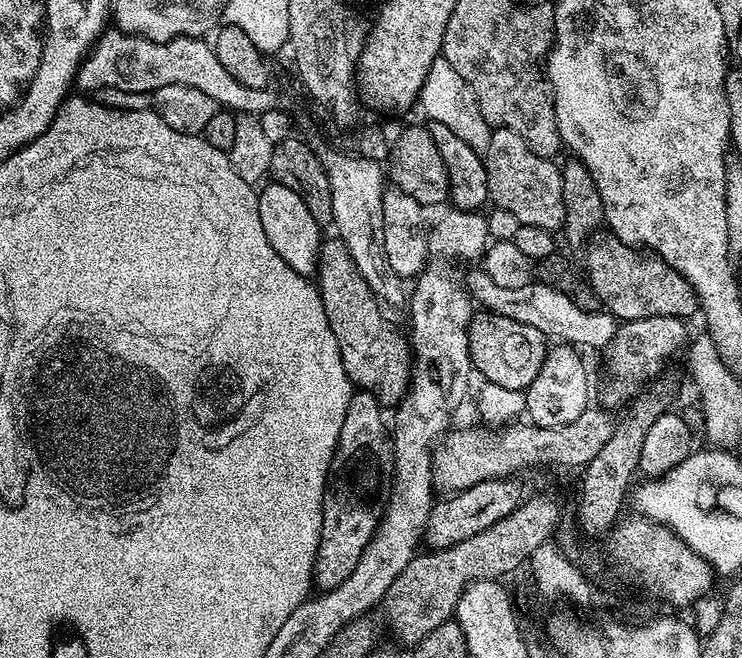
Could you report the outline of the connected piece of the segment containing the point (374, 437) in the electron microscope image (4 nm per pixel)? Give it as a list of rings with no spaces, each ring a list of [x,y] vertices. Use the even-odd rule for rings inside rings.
[[[363,390],[353,391],[350,406],[346,406],[346,419],[342,422],[342,434],[338,434],[328,487],[324,489],[322,534],[312,571],[315,587],[320,592],[342,586],[342,582],[354,574],[354,566],[358,566],[380,525],[386,485],[392,475],[390,432],[380,411],[380,401],[371,392]]]

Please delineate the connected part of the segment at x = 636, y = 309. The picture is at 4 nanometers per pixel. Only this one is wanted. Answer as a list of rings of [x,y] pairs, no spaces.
[[[600,230],[588,240],[583,249],[586,279],[596,291],[601,305],[616,317],[627,322],[638,318],[697,315],[698,301],[695,290],[670,265],[655,254],[641,254],[623,244],[610,230]]]

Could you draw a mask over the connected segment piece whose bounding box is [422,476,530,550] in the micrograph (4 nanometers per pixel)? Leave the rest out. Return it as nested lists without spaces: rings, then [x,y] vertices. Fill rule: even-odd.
[[[506,476],[502,480],[487,480],[474,486],[464,488],[460,492],[449,495],[449,500],[433,503],[432,513],[422,533],[423,539],[428,540],[428,548],[439,550],[449,548],[458,542],[466,542],[466,538],[474,538],[474,534],[482,534],[482,530],[490,530],[496,522],[502,522],[508,514],[516,510],[530,497],[530,490],[516,476]]]

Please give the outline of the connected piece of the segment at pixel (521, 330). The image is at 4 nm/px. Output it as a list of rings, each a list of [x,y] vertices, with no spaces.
[[[480,310],[475,313],[468,327],[468,345],[470,346],[470,358],[473,369],[484,375],[483,379],[494,386],[502,386],[511,392],[524,392],[538,378],[538,372],[542,370],[544,355],[548,353],[549,345],[546,337],[534,326],[525,326],[523,322],[514,322],[514,318],[495,316],[490,311]]]

